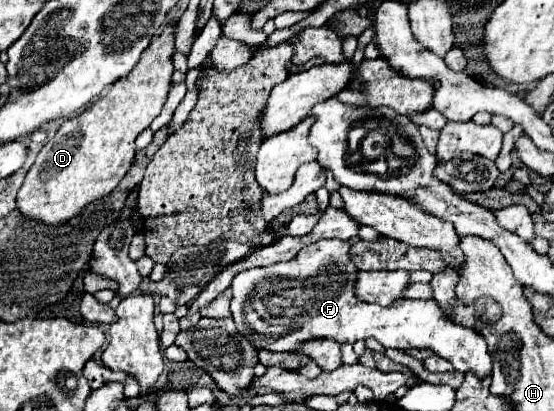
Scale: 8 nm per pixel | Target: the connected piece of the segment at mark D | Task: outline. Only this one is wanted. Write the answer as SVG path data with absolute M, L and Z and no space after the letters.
M166 27L128 75L110 85L86 111L62 123L58 133L38 153L18 191L16 205L24 217L46 225L62 225L78 217L92 201L106 197L122 181L134 163L136 137L150 127L166 103L174 71L172 53L174 27Z

